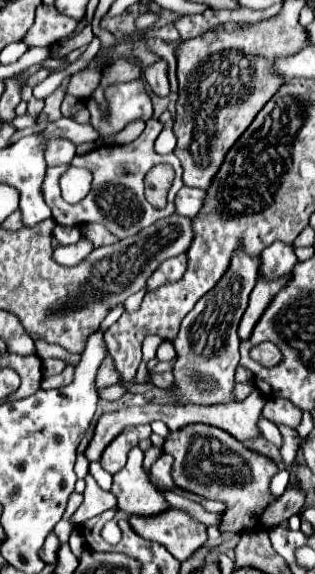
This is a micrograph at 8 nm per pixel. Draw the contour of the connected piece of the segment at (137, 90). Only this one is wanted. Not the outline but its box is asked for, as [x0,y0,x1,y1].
[86,81,152,135]

